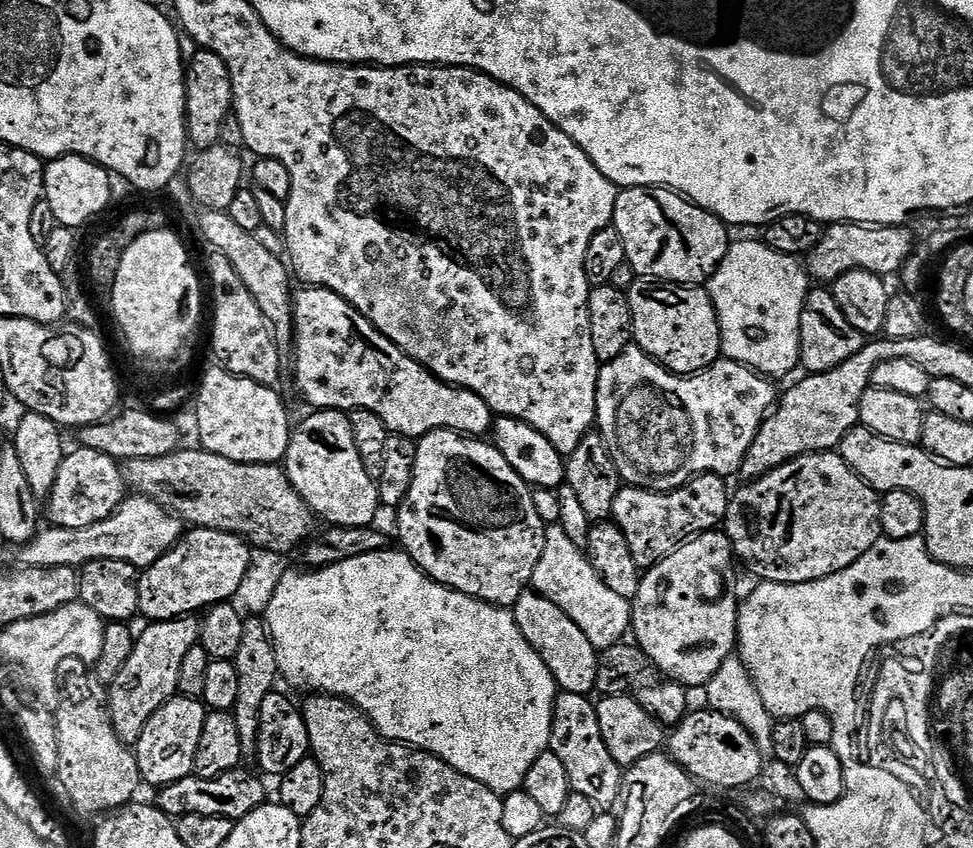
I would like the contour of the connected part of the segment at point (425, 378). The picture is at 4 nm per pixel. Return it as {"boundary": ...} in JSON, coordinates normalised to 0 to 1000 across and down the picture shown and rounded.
{"boundary":[[[320,337],[309,338],[309,344],[303,346],[300,356],[300,380],[302,383],[302,412],[304,410],[304,458],[312,466],[312,472],[318,476],[318,482],[332,483],[335,481],[344,481],[347,486],[362,487],[366,482],[372,485],[382,485],[396,500],[400,511],[407,509],[411,517],[431,517],[442,512],[443,509],[471,509],[486,517],[497,517],[505,511],[508,499],[508,487],[506,480],[495,469],[491,469],[491,465],[487,465],[478,458],[471,458],[449,446],[447,441],[435,434],[429,425],[423,425],[409,408],[405,408],[405,403],[401,403],[401,399],[397,399],[392,394],[385,384],[379,380],[372,370],[368,370],[368,366],[364,366],[364,361],[360,361],[360,356],[356,356],[347,347],[343,347],[338,340],[322,340]]]}

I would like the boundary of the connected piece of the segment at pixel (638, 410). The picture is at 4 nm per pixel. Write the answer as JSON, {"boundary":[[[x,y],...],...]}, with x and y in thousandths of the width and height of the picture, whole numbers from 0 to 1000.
{"boundary":[[[647,408],[635,422],[624,426],[618,433],[615,455],[613,456],[613,500],[615,501],[615,513],[623,521],[627,535],[631,540],[631,550],[635,550],[635,559],[642,572],[652,575],[663,575],[669,580],[692,580],[693,577],[699,575],[707,570],[708,566],[721,558],[732,557],[736,561],[745,564],[757,560],[761,555],[762,547],[770,533],[771,522],[777,515],[782,499],[792,485],[800,471],[800,458],[798,458],[792,447],[786,446],[781,440],[774,438],[765,429],[756,428],[753,425],[742,422],[735,429],[732,429],[725,438],[716,439],[712,443],[695,443],[687,435],[680,433],[675,425],[659,413],[659,410]]]}

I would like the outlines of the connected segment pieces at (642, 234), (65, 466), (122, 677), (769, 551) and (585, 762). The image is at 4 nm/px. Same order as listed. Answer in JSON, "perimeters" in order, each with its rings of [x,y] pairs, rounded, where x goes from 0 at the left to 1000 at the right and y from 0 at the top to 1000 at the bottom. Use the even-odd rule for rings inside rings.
{"perimeters":[[[[642,222],[634,225],[629,264],[639,281],[642,308],[654,320],[655,327],[684,335],[719,337],[731,330],[736,315],[743,309],[750,287],[749,265],[739,255],[718,245],[698,226],[687,222]]],[[[85,526],[79,529],[67,537],[64,550],[60,550],[60,564],[55,564],[55,578],[47,586],[50,614],[60,623],[97,620],[97,616],[116,608],[129,587],[129,561],[124,548],[104,533]]],[[[186,729],[183,731],[166,731],[156,733],[151,737],[152,742],[148,746],[140,750],[140,761],[129,776],[129,785],[116,802],[113,803],[115,817],[112,818],[110,829],[113,831],[113,843],[115,854],[123,871],[128,877],[139,879],[141,870],[144,869],[144,862],[148,860],[148,853],[160,841],[164,834],[178,821],[182,820],[185,807],[185,791],[189,788],[189,777],[197,769],[197,763],[202,763],[206,752],[206,731],[201,729]]],[[[862,532],[834,533],[830,538],[821,538],[804,550],[800,550],[794,557],[788,557],[787,560],[780,561],[778,566],[766,570],[764,573],[766,575],[761,575],[757,580],[755,577],[751,581],[748,591],[748,605],[744,612],[742,623],[747,629],[749,639],[752,640],[755,659],[762,666],[765,664],[778,679],[776,682],[778,685],[791,689],[827,689],[828,686],[844,684],[853,677],[861,677],[861,672],[869,672],[869,667],[882,663],[882,658],[886,658],[886,653],[890,653],[890,649],[894,649],[894,644],[898,644],[906,636],[904,626],[905,581],[892,572],[863,538]]],[[[576,816],[567,835],[567,876],[565,884],[573,889],[578,903],[582,903],[582,917],[594,936],[602,936],[606,946],[625,955],[639,939],[639,903],[631,899],[623,875],[619,870],[619,856],[615,856],[613,830],[604,821]]]]}

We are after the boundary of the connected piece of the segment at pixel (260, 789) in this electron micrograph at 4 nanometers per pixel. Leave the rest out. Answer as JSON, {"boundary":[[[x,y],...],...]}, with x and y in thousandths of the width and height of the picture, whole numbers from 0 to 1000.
{"boundary":[[[251,903],[242,906],[239,910],[234,910],[231,915],[225,915],[219,920],[198,913],[178,925],[172,925],[159,935],[159,952],[165,953],[171,961],[178,965],[195,960],[212,960],[232,965],[239,969],[247,968],[258,956],[273,947],[270,925],[272,921],[262,909],[261,912],[254,910],[253,906]]]}

